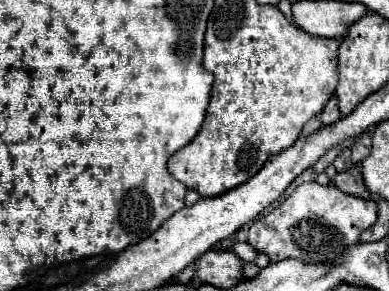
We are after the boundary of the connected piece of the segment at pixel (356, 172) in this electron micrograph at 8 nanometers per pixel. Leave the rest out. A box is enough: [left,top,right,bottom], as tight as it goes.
[334,167,372,199]

